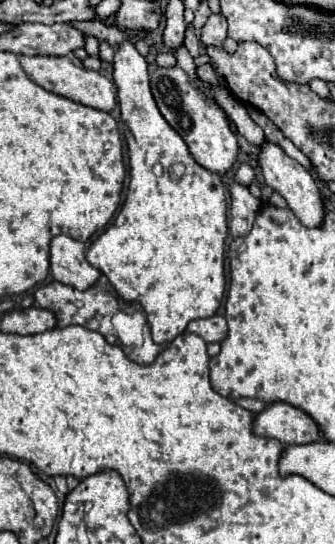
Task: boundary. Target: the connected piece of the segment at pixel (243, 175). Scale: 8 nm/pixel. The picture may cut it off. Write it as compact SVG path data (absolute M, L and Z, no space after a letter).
M242 162L242 164L238 166L238 172L236 172L236 182L248 186L248 184L252 182L252 178L254 178L254 170L252 170L252 166L250 166L248 162Z

